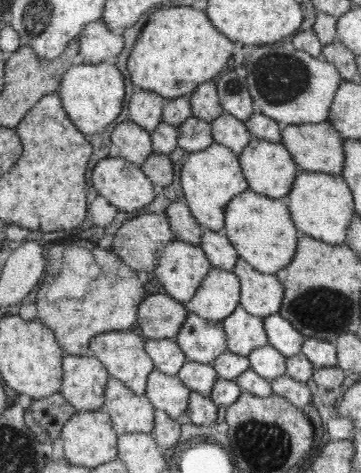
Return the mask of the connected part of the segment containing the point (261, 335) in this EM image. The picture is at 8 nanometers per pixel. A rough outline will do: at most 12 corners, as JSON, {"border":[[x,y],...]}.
{"border":[[240,304],[221,323],[227,349],[247,357],[268,343],[263,319]]}

